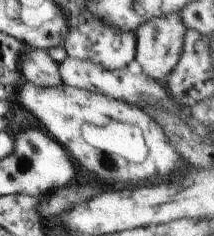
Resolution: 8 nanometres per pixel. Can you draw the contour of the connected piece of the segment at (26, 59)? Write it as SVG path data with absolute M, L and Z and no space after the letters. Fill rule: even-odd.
M30 49L21 56L20 71L23 79L33 82L39 88L61 86L58 63L45 50Z

